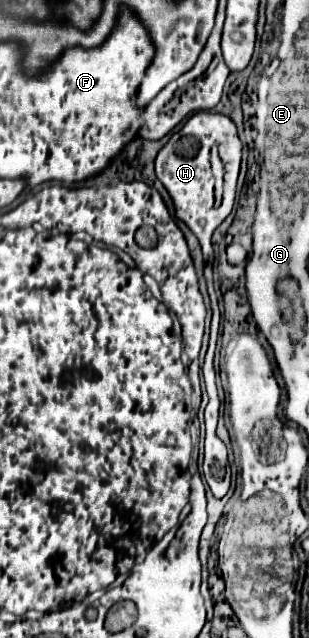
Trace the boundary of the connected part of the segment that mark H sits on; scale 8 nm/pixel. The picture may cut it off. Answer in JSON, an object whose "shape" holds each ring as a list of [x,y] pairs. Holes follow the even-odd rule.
{"shape":[[[199,111],[177,133],[171,135],[169,143],[159,151],[155,159],[157,177],[165,185],[165,189],[169,191],[175,203],[175,217],[181,219],[197,235],[203,247],[205,279],[209,285],[209,293],[215,293],[213,291],[215,253],[211,247],[211,233],[227,219],[227,215],[233,209],[237,177],[239,177],[239,167],[241,167],[241,151],[243,151],[243,145],[237,137],[237,127],[229,117],[221,113]],[[213,147],[217,147],[219,157],[223,161],[223,169],[225,169],[225,193],[223,193],[223,203],[219,207],[215,207],[215,199],[213,199],[213,175],[211,175],[211,163],[209,163],[209,153]]]}

